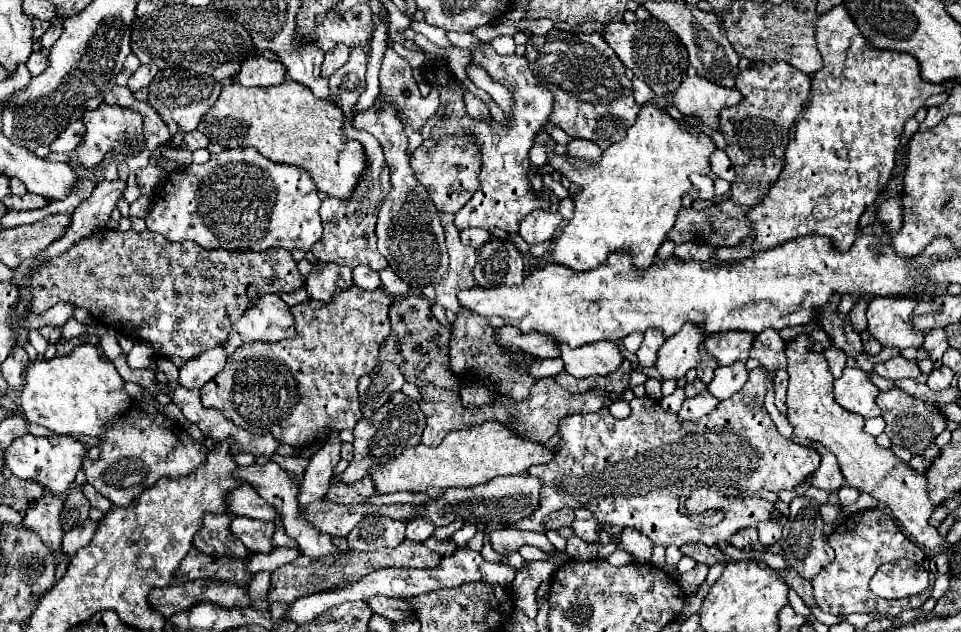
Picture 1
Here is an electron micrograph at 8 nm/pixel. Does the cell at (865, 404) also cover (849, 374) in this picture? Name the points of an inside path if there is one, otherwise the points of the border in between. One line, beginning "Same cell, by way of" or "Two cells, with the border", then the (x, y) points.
Same cell, by way of (855, 388)

